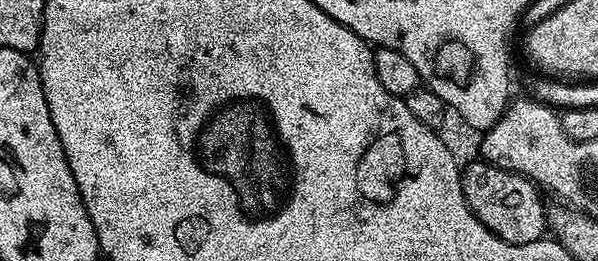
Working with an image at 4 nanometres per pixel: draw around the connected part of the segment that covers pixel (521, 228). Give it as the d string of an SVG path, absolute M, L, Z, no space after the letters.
M479 162L463 169L460 181L468 208L498 238L508 244L525 244L541 239L546 232L546 205L540 201L541 189L531 180L498 168L495 164Z

